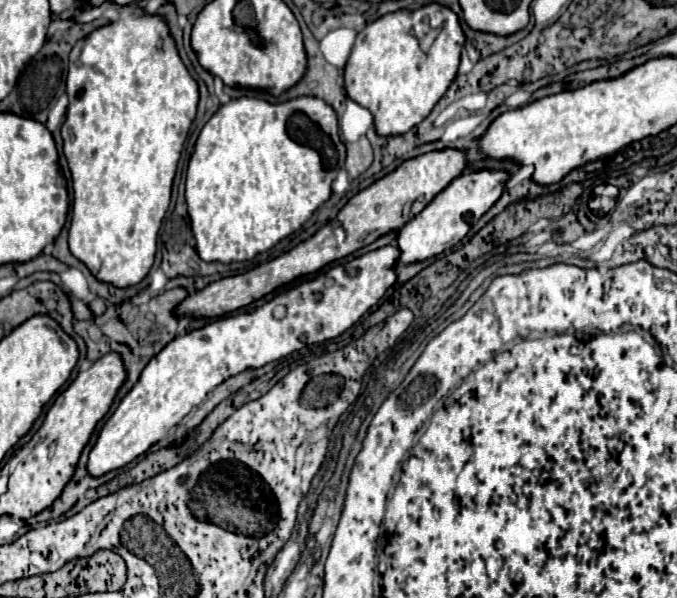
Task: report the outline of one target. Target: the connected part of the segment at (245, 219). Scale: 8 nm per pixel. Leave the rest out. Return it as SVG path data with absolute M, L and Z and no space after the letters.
M244 96L220 106L204 124L186 172L186 204L198 256L204 262L230 264L252 260L270 250L330 198L330 186L344 158L346 148L338 136L336 112L324 100L302 96L284 104L268 104Z

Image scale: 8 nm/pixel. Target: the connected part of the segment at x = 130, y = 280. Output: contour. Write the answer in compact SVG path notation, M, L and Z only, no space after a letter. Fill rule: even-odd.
M114 6L120 12L120 18L112 22L106 28L94 30L90 36L82 38L76 42L72 54L70 54L70 72L66 80L66 92L70 98L70 106L66 112L66 120L62 124L62 140L64 140L64 156L68 160L68 168L72 174L72 190L74 190L74 202L72 202L72 222L70 222L70 252L88 266L92 276L98 282L114 284L116 288L130 288L140 284L146 274L150 272L156 256L156 240L158 240L158 230L162 224L162 218L170 206L170 192L172 192L172 180L176 174L176 164L184 146L184 140L188 136L190 124L196 116L196 106L198 106L198 84L192 80L188 74L186 66L182 64L176 44L168 32L168 26L164 18L160 16L146 16L142 12L132 14L132 8L120 8Z

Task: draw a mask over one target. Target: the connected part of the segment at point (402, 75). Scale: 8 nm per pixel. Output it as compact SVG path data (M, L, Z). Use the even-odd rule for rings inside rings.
M428 4L422 6L414 12L410 10L398 10L398 12L390 12L378 20L374 20L372 24L368 24L354 42L352 54L346 62L344 68L344 88L350 100L358 102L360 106L368 108L374 116L374 128L378 136L398 136L408 132L410 128L414 128L416 124L420 124L430 110L434 108L434 104L446 94L448 86L452 84L452 80L456 78L458 72L458 62L460 62L460 50L464 44L464 32L460 28L458 16L440 4ZM430 32L434 32L434 42L432 46L424 52L420 48L420 40L424 36L428 36Z

